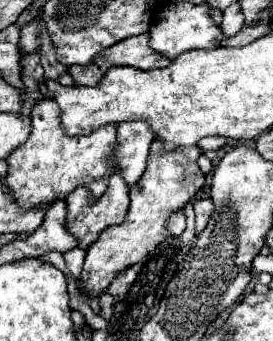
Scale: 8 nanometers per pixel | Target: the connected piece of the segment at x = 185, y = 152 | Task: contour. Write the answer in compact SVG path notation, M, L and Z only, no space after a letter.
M154 139L150 147L150 159L144 175L136 185L130 187L130 207L126 221L120 225L112 225L100 233L100 237L86 249L86 259L82 267L80 279L84 281L84 291L92 291L92 295L100 295L120 269L134 265L144 259L146 253L154 249L166 237L166 223L172 213L182 211L186 203L200 197L204 191L206 175L196 165L196 159L202 155L198 145L178 147L174 151L162 153L162 141Z

